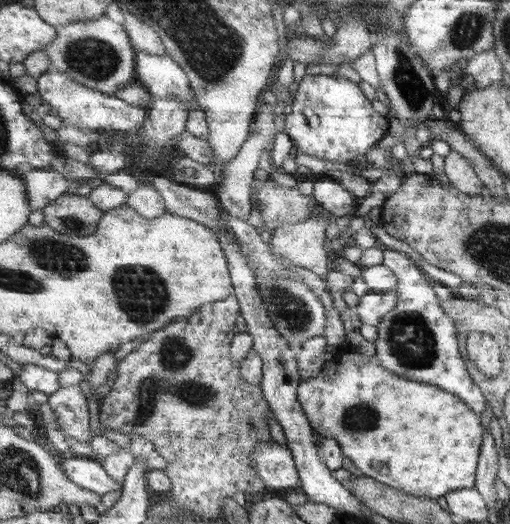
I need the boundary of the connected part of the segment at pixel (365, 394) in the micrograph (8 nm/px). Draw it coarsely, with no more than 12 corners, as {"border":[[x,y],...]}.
{"border":[[342,345],[297,394],[359,474],[477,486],[478,412]]}

